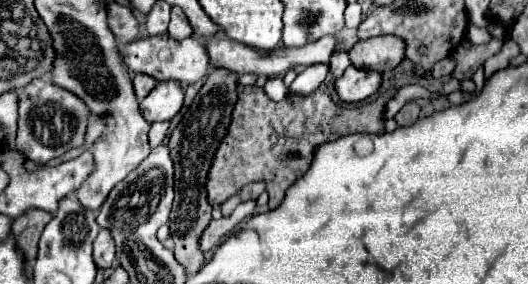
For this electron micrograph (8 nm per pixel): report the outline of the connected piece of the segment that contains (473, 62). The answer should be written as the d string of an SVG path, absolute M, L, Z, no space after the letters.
M492 38L488 44L482 44L482 46L472 46L468 50L464 50L462 46L458 46L450 56L456 60L456 70L452 72L454 78L458 80L466 80L466 78L472 78L474 72L478 68L482 68L482 64L486 62L486 58L494 56L498 50L502 48L502 40L496 40Z

